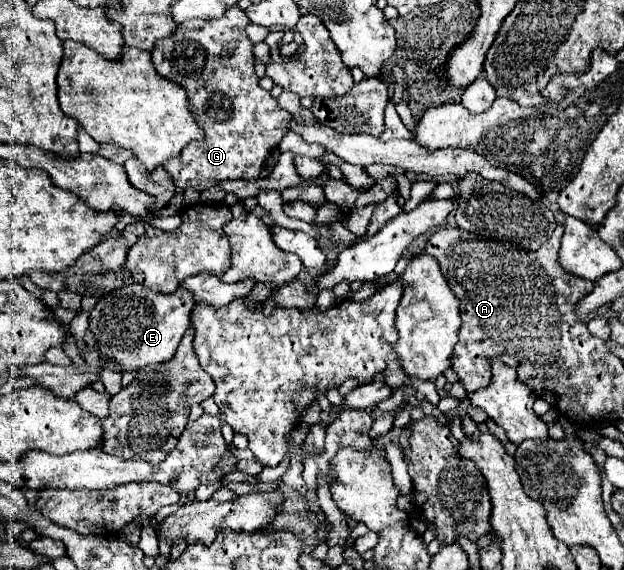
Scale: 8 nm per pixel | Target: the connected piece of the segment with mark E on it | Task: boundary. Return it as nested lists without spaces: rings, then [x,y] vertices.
[[[127,284],[107,296],[103,296],[89,316],[89,332],[93,334],[95,346],[103,356],[119,364],[121,372],[135,372],[151,362],[173,360],[181,336],[189,328],[189,314],[195,300],[179,288],[171,294],[151,292],[141,284]]]

